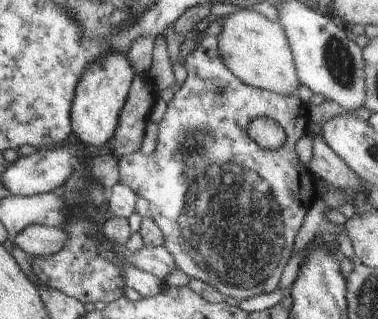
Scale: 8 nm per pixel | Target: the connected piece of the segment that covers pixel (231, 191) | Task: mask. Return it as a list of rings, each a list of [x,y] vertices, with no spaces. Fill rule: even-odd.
[[[218,16],[216,20],[209,23],[205,30],[198,35],[201,40],[196,43],[191,52],[186,54],[182,59],[182,65],[186,70],[185,80],[180,84],[180,88],[173,93],[169,102],[166,103],[166,109],[163,116],[157,124],[156,145],[148,156],[141,154],[140,151],[127,153],[122,157],[118,157],[118,182],[130,188],[137,197],[145,198],[148,202],[150,216],[163,235],[163,245],[169,251],[169,254],[174,258],[177,268],[181,269],[190,278],[199,279],[211,285],[217,292],[223,296],[231,296],[238,301],[243,299],[271,292],[277,288],[285,263],[289,260],[292,254],[292,244],[294,243],[296,234],[303,224],[304,216],[310,213],[312,206],[317,205],[316,194],[314,191],[313,174],[309,172],[306,165],[301,163],[296,158],[293,145],[298,138],[307,134],[308,109],[301,102],[300,98],[295,95],[277,94],[265,89],[250,87],[238,78],[235,78],[227,68],[223,66],[216,49],[217,37],[220,31],[221,18]],[[255,117],[267,117],[279,123],[279,126],[284,130],[285,140],[283,144],[276,149],[264,149],[257,146],[249,136],[247,136],[247,125],[251,119]]]

